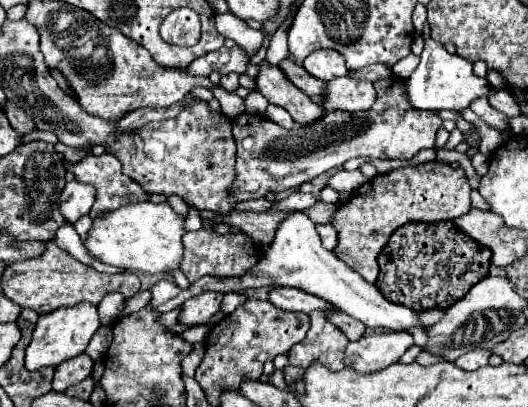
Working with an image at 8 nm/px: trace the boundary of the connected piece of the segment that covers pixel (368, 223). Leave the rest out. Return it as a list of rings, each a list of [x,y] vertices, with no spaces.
[[[433,160],[427,164],[377,174],[373,180],[355,190],[353,198],[335,212],[331,222],[339,234],[335,254],[373,284],[379,274],[377,256],[399,226],[407,222],[453,220],[467,214],[469,210],[471,188],[463,168],[451,168],[449,164]]]

